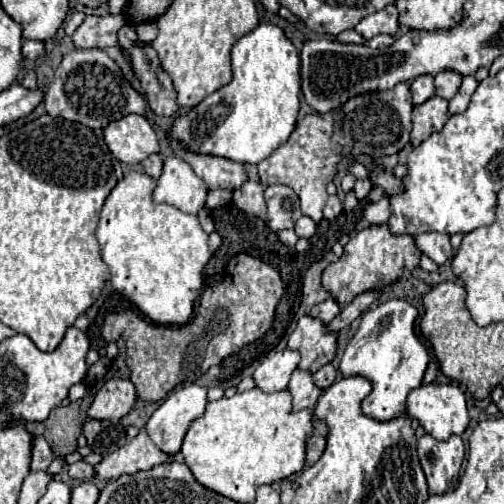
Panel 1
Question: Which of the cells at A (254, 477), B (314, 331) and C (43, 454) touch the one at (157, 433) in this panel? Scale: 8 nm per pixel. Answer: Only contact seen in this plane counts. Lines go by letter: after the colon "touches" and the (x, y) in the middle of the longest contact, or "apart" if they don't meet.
A: touches (190, 424)
B: apart
C: apart

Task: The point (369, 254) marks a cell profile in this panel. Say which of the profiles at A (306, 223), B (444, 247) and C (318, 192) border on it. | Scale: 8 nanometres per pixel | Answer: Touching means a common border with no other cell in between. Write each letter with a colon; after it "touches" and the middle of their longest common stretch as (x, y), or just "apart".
A: apart
B: touches (417, 246)
C: apart

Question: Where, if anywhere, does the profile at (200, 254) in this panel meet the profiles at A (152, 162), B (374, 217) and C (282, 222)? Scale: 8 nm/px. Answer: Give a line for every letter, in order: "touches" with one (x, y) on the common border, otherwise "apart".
A: touches (145, 174)
B: apart
C: apart

